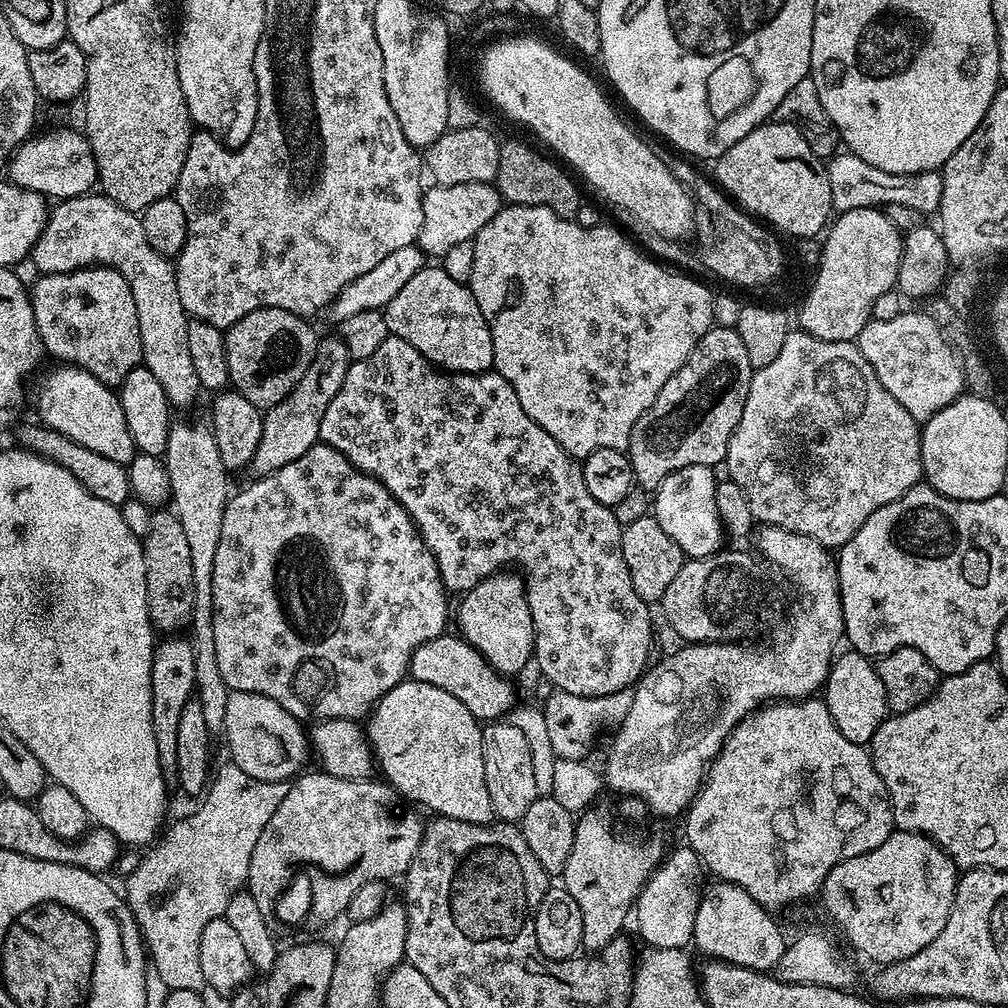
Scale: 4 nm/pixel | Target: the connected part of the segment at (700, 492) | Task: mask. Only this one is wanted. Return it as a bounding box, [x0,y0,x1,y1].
[654,464,722,560]

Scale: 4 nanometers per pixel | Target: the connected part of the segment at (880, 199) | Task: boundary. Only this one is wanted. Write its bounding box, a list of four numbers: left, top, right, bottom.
[826,150,944,214]

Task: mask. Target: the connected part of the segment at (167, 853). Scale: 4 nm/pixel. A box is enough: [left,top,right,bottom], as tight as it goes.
[122,762,287,992]

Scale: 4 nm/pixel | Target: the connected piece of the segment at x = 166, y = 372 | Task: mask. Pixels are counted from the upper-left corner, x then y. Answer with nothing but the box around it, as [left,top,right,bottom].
[30,194,202,410]

